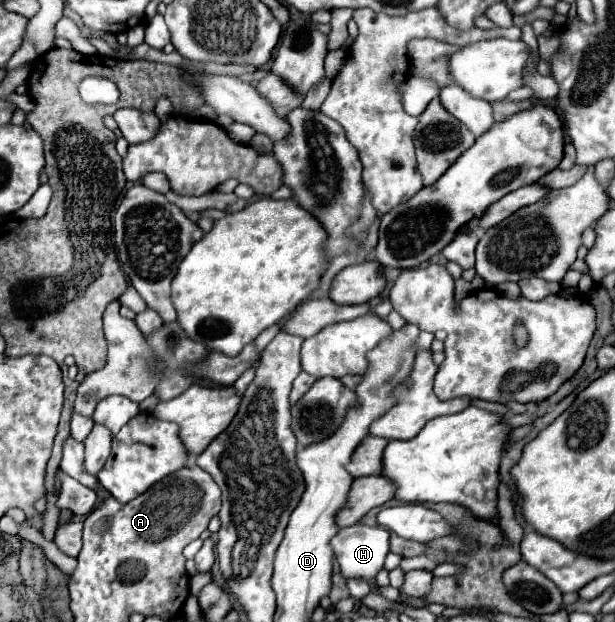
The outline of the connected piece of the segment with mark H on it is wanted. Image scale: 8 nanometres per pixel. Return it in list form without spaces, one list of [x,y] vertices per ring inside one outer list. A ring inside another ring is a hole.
[[[354,524],[342,528],[334,540],[332,548],[344,578],[374,578],[388,554],[388,530],[382,526]]]

